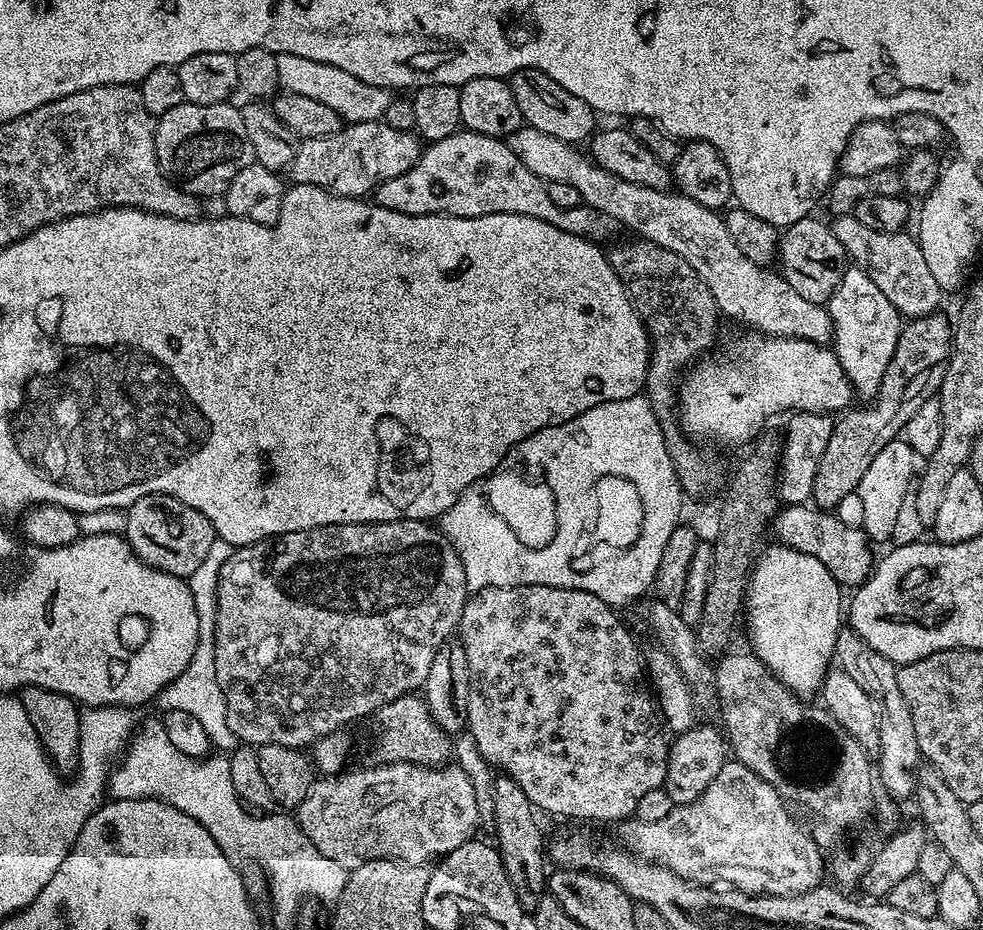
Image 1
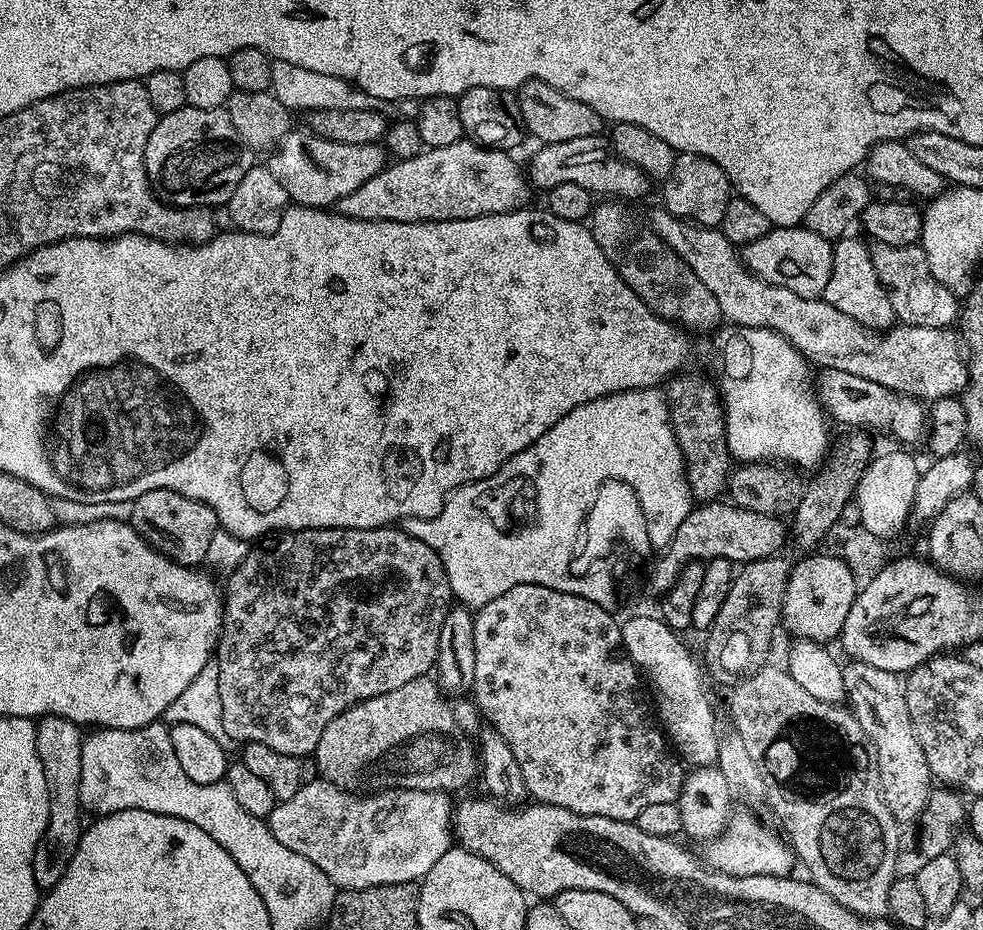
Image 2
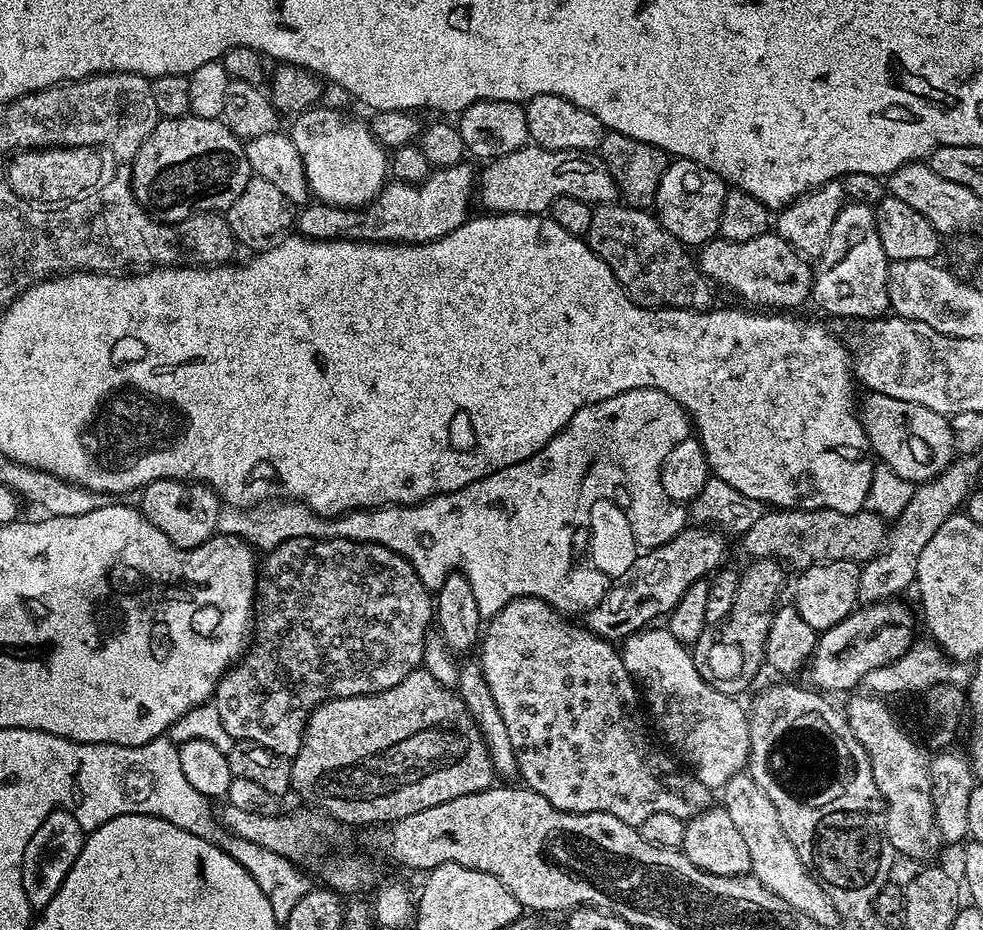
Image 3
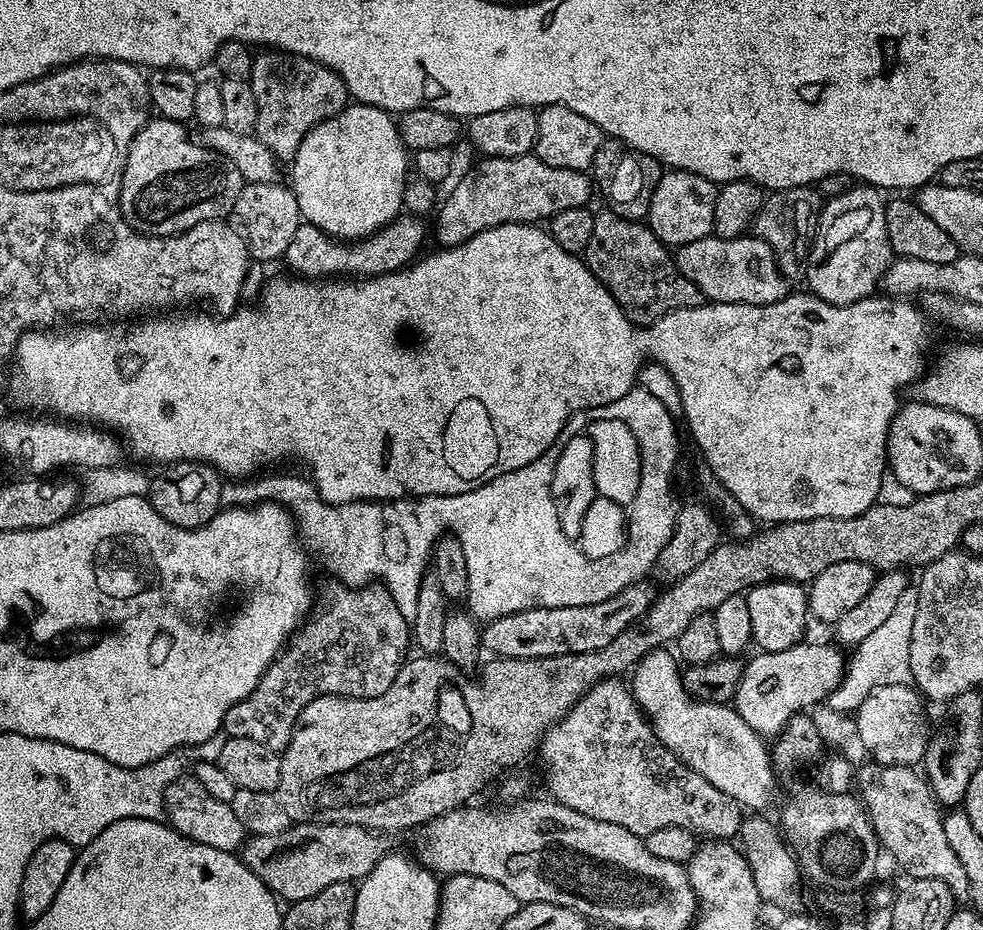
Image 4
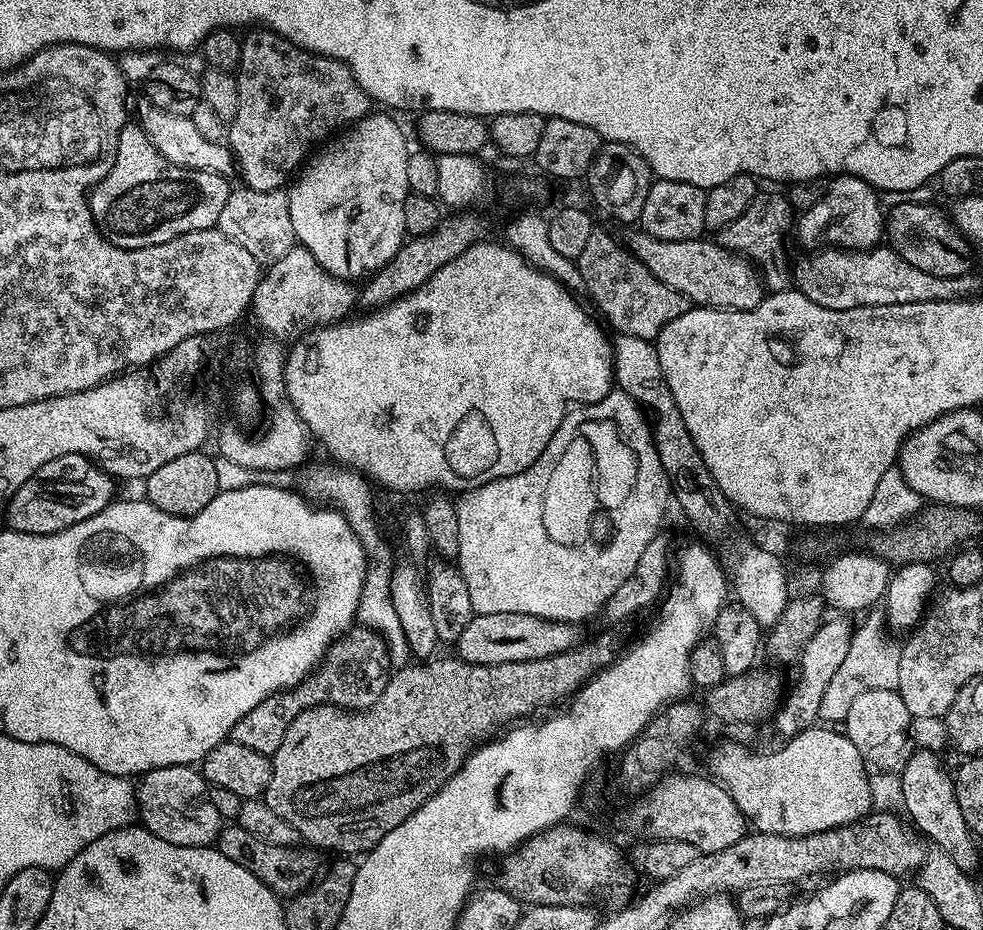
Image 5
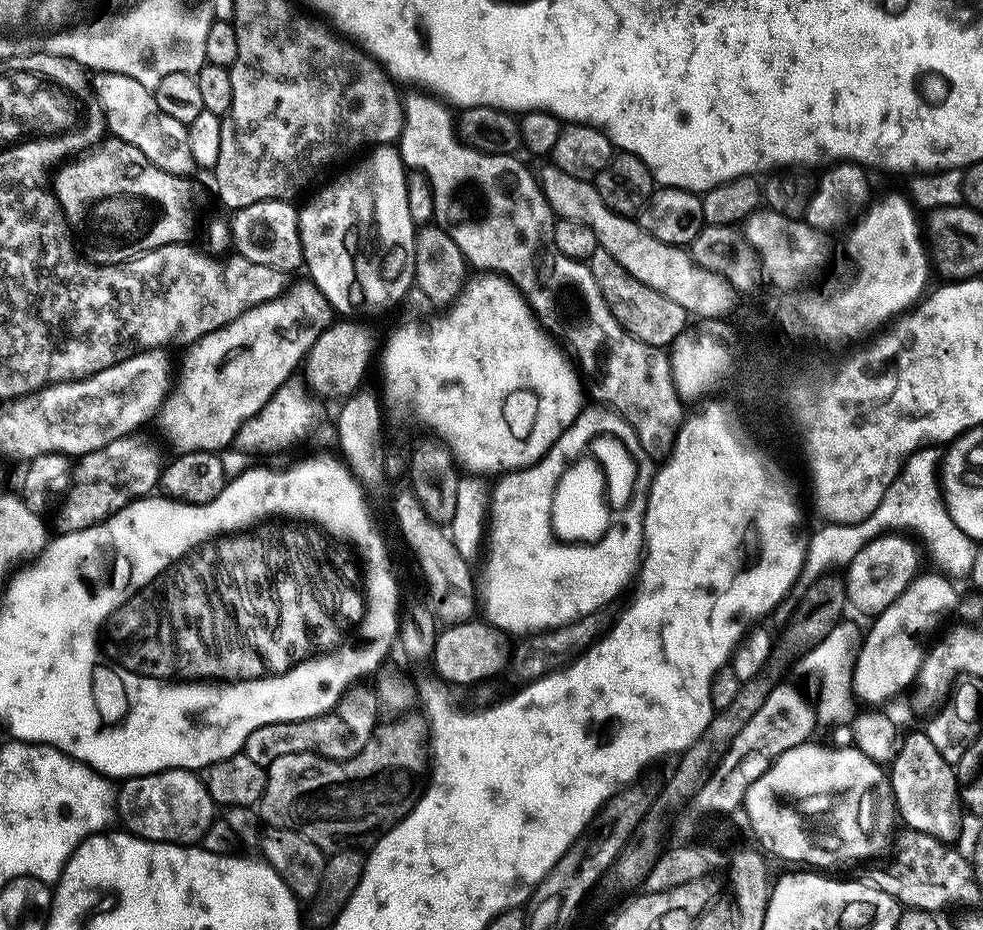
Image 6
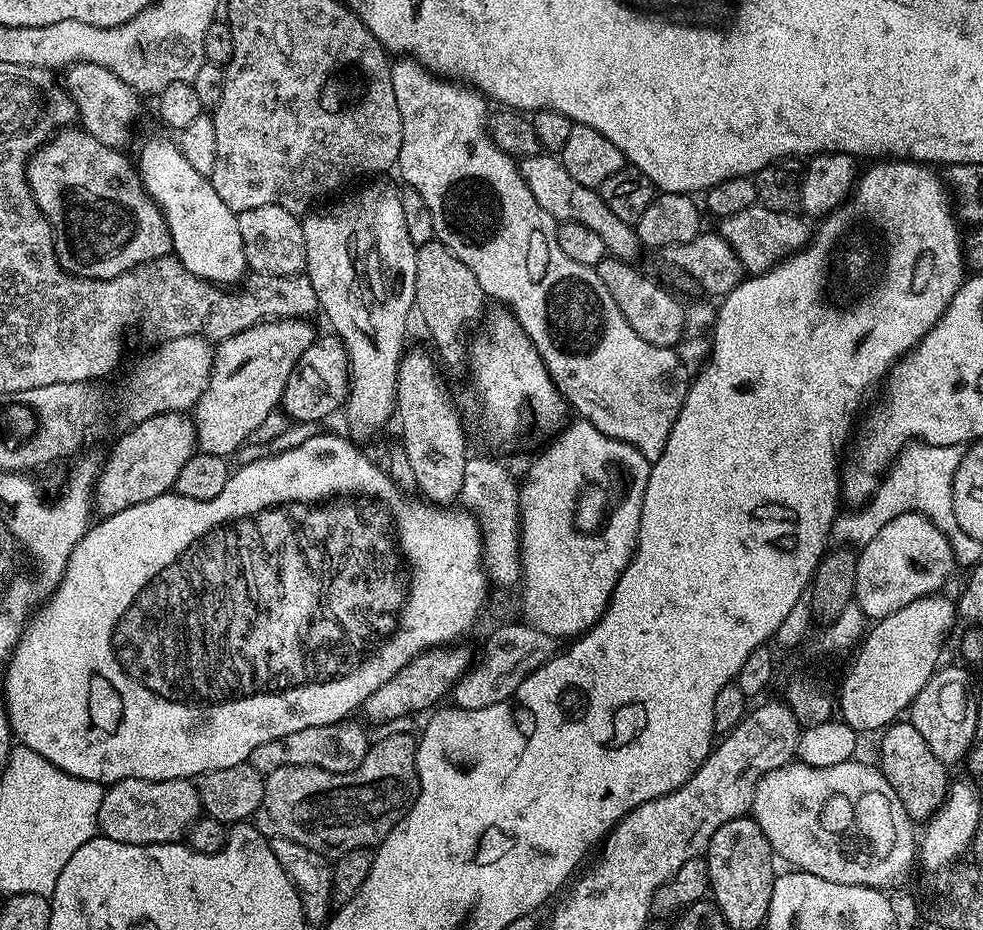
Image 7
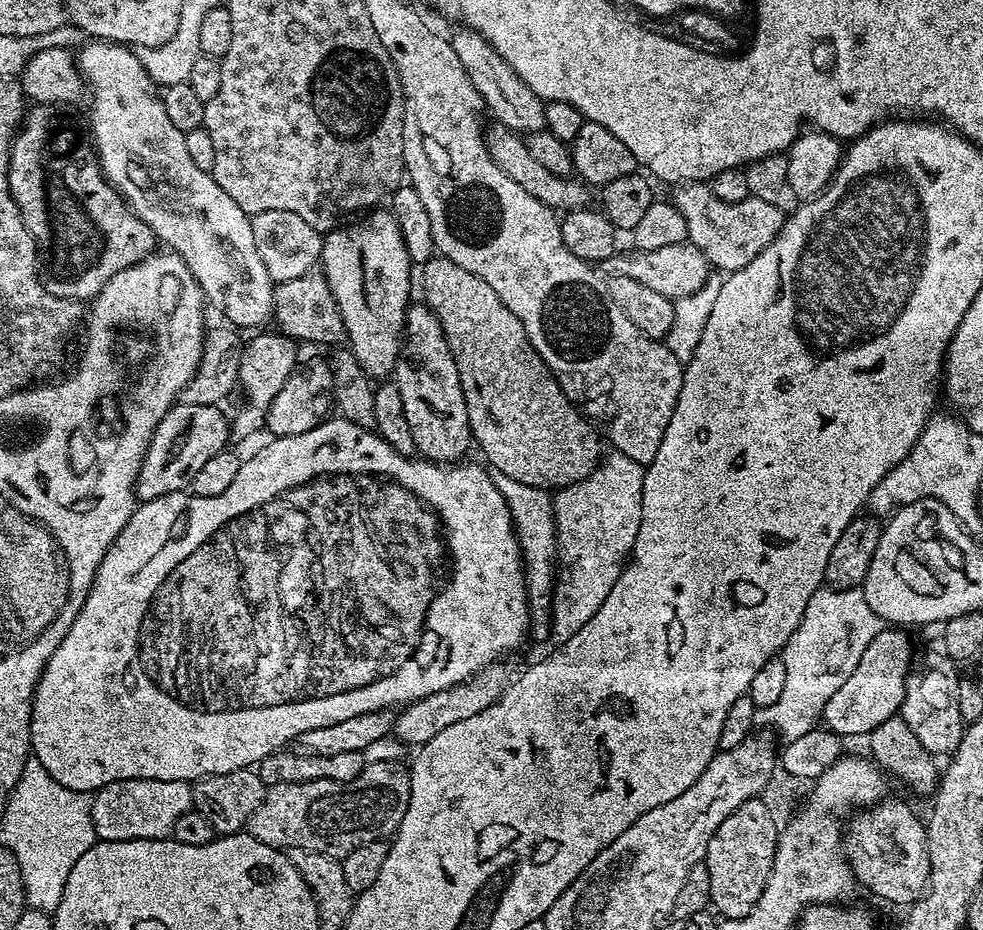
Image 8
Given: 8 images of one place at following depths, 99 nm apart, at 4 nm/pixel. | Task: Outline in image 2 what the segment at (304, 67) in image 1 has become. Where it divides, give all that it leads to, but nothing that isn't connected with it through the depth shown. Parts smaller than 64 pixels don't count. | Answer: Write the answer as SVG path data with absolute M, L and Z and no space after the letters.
M272 61L273 96L282 102L289 110L297 113L311 114L318 110L374 110L378 114L388 117L389 121L415 120L420 113L419 100L383 100L366 94L361 88L356 88L342 78L334 78L330 74L317 74L314 70L304 70L302 66L294 66L294 62Z

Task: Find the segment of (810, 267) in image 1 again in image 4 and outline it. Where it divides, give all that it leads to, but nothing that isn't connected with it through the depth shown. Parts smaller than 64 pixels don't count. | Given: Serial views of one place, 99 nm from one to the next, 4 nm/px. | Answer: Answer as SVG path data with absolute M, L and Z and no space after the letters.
M715 234L675 249L676 268L702 290L705 301L717 304L769 304L789 295L789 281L780 273L776 256L754 234L722 238Z

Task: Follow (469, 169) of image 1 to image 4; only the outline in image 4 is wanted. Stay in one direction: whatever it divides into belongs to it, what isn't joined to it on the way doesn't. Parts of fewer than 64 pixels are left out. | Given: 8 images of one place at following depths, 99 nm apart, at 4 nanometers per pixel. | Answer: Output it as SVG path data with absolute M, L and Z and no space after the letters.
M401 214L391 220L384 228L379 228L373 236L365 240L344 243L327 236L318 226L303 222L294 230L294 238L290 238L290 246L286 246L282 257L283 263L288 263L293 268L295 275L300 278L371 278L381 276L387 272L398 272L408 267L421 255L420 247L424 244L424 223L421 217L411 214Z

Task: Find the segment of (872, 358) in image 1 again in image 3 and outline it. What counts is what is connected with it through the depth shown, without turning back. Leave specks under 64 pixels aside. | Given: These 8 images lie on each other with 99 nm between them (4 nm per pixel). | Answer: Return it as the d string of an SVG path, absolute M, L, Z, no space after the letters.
M845 203L844 209L838 214L838 218L834 222L834 226L830 230L830 238L826 238L826 246L822 250L822 254L815 261L814 271L812 273L812 294L810 297L811 303L817 304L824 312L841 312L844 316L860 316L856 318L880 318L889 311L890 305L888 302L888 266L889 258L886 250L882 250L882 238L878 238L878 230L876 229L876 214L873 205L868 204L852 204Z

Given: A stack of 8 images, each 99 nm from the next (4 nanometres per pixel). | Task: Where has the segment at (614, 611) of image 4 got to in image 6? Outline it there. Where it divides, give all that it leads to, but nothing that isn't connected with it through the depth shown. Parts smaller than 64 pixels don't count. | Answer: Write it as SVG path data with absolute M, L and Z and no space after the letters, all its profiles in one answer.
M473 618L460 625L450 625L439 629L436 646L432 651L431 663L436 664L435 675L449 685L476 684L496 676L504 667L509 667L514 656L514 644L509 633L495 628L483 618Z

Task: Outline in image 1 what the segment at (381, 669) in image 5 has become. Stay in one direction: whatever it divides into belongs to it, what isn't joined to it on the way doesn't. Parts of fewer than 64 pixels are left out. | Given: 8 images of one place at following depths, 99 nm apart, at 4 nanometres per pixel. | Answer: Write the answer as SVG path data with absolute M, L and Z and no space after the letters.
M387 520L381 524L331 524L310 530L298 530L290 534L273 536L256 544L237 547L226 559L218 574L216 608L214 615L214 665L217 680L225 694L226 722L244 746L273 744L290 746L301 750L315 745L323 736L341 731L343 724L352 724L363 716L371 717L382 706L398 698L423 689L426 674L430 674L430 662L434 654L449 643L448 636L457 631L464 603L468 601L470 589L462 562L452 543L444 537L439 527L427 520Z

